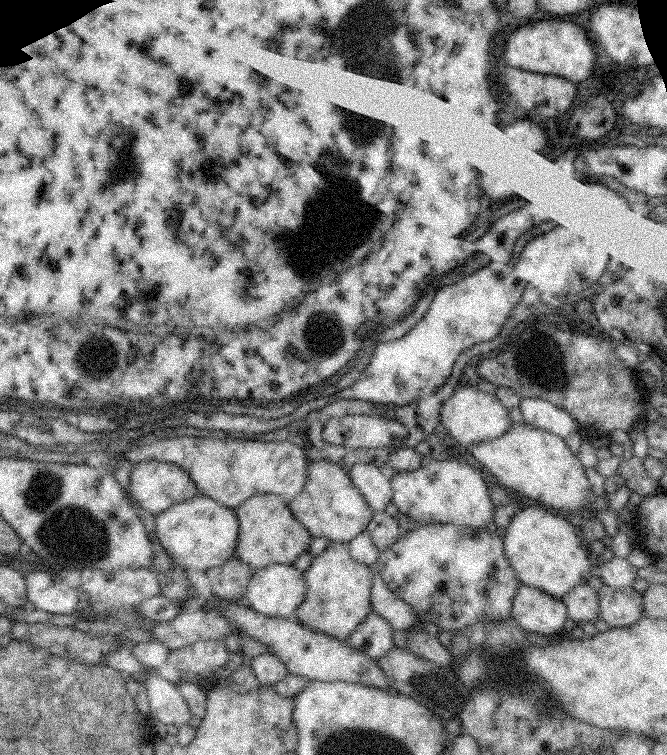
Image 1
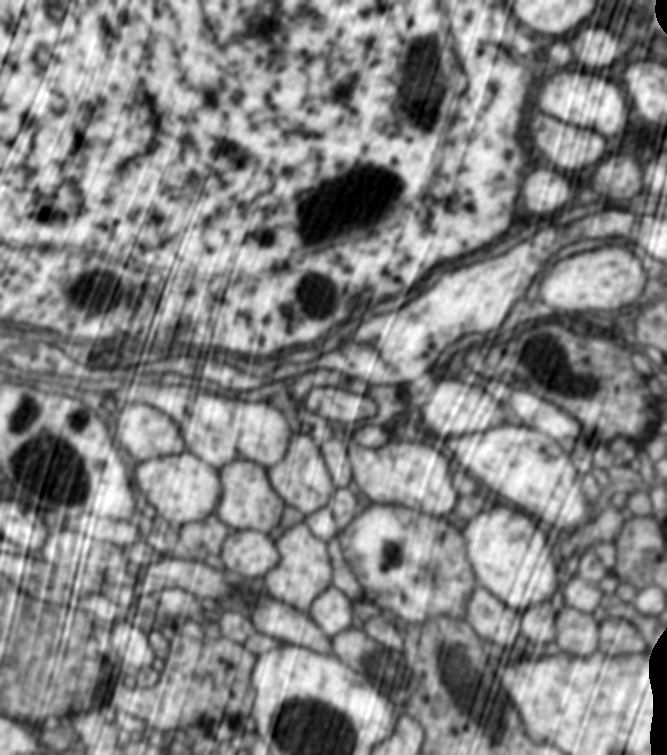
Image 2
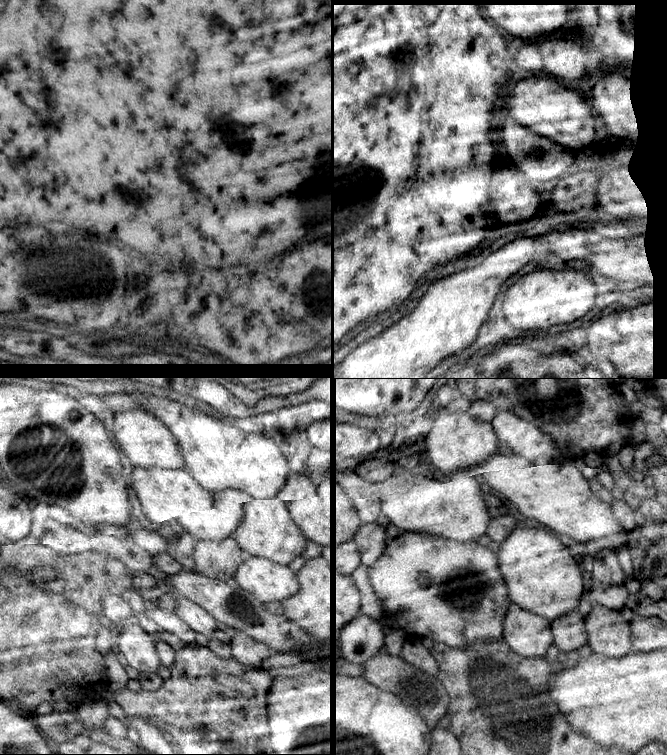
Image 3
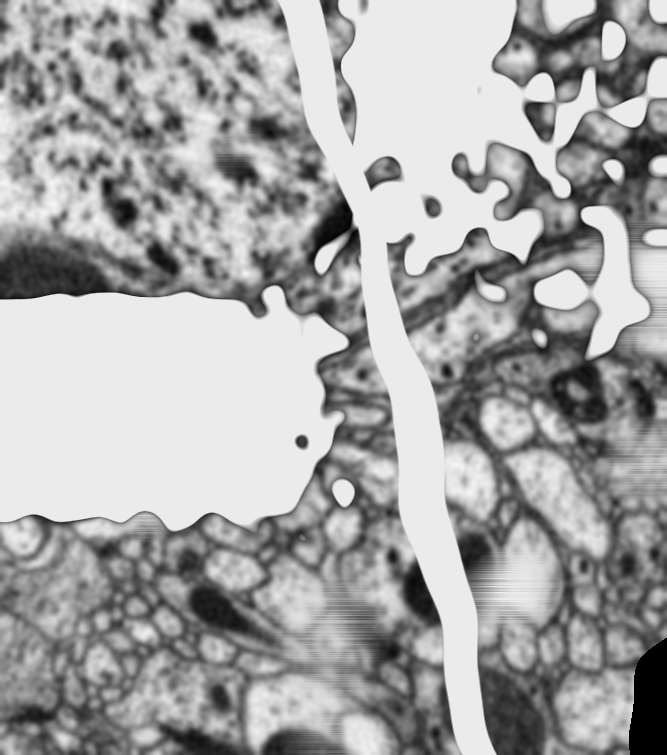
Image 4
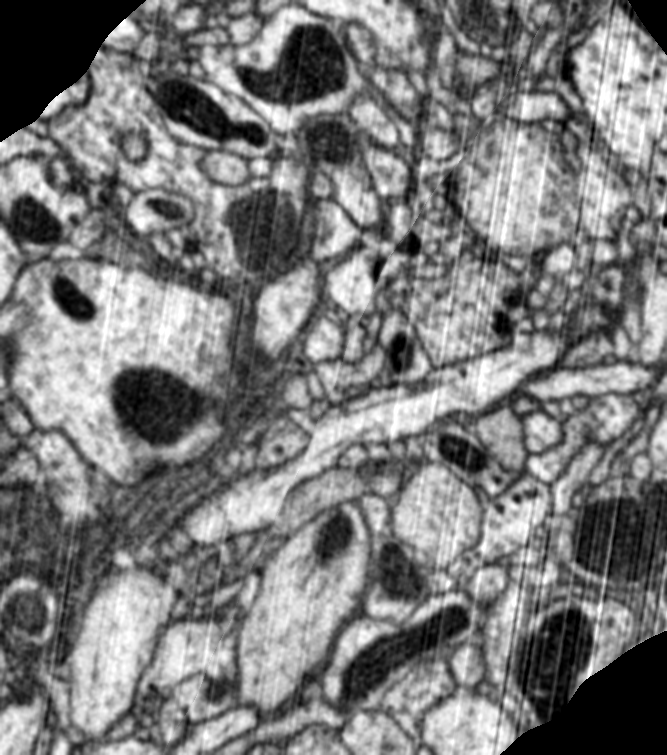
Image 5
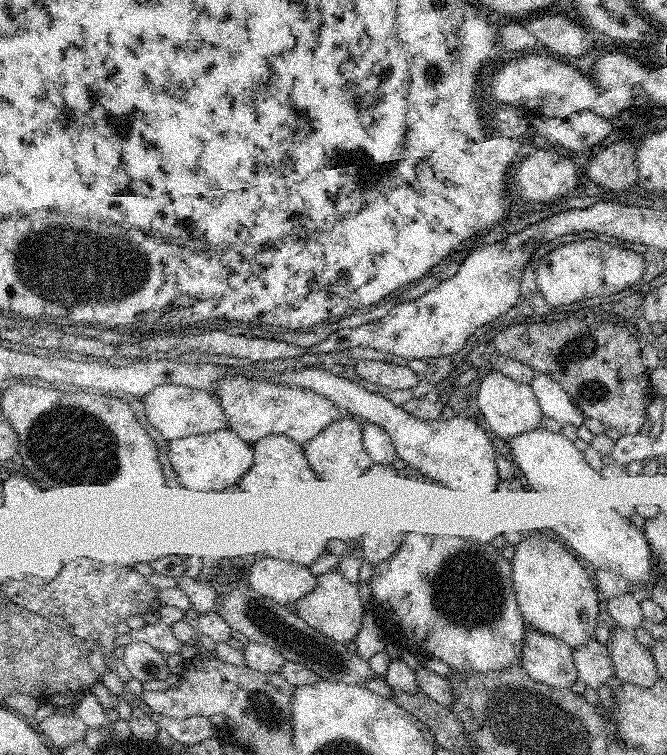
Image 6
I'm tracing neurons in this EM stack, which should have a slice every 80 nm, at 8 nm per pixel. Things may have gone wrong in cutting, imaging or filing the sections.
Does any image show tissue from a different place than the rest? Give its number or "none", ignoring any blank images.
5

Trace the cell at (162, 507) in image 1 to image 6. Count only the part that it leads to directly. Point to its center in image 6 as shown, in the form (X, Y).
(181, 413)

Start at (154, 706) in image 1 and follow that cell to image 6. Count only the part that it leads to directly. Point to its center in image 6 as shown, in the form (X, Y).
(147, 665)

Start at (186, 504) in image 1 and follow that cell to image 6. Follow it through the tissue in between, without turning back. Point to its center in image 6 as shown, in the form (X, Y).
(210, 462)

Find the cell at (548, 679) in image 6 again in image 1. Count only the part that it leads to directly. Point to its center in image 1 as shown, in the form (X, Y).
(536, 612)

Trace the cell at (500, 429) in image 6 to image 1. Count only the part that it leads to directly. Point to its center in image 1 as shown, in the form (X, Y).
(472, 415)

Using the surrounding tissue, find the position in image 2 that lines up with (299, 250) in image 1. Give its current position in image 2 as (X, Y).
(307, 219)

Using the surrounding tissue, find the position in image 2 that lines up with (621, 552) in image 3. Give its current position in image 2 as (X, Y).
(607, 552)

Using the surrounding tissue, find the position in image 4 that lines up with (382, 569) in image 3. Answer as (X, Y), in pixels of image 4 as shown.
(353, 558)

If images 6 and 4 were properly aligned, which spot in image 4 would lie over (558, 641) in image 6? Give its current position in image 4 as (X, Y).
(531, 629)

